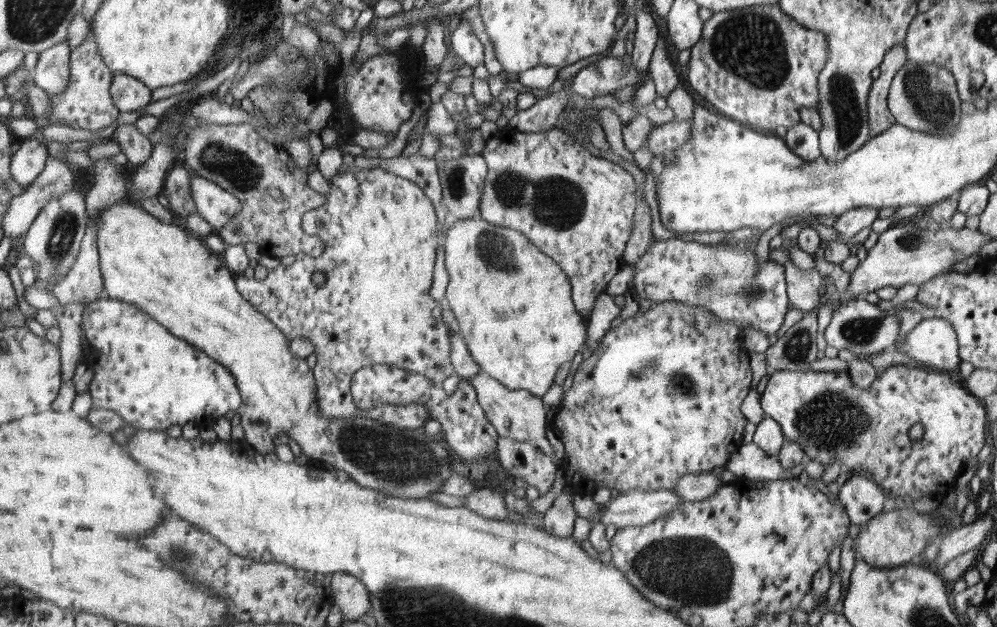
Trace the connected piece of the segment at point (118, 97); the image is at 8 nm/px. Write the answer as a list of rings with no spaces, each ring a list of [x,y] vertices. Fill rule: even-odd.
[[[124,73],[112,79],[111,96],[119,112],[142,110],[152,102],[152,90],[137,78]]]

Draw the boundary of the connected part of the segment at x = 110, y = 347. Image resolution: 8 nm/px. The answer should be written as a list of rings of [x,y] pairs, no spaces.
[[[104,297],[87,304],[83,325],[92,349],[88,362],[93,372],[89,384],[93,408],[112,410],[119,414],[126,424],[129,423],[137,429],[165,431],[174,424],[183,427],[192,421],[213,424],[226,412],[238,410],[243,404],[236,378],[226,367],[216,363],[214,358],[204,354],[200,348],[197,349],[186,340],[173,335],[167,327],[131,303]]]

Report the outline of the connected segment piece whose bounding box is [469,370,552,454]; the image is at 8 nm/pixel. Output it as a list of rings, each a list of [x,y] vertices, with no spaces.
[[[482,370],[469,381],[478,392],[480,406],[483,407],[488,420],[490,420],[492,426],[495,426],[500,437],[514,438],[518,442],[530,442],[532,446],[536,446],[544,454],[552,454],[552,445],[550,446],[550,442],[546,439],[545,415],[547,411],[541,398],[530,394],[528,390],[510,390]]]

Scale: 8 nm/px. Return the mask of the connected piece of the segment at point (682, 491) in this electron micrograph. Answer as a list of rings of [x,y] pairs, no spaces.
[[[719,473],[684,474],[674,486],[674,491],[686,501],[701,501],[716,494],[724,483]]]

